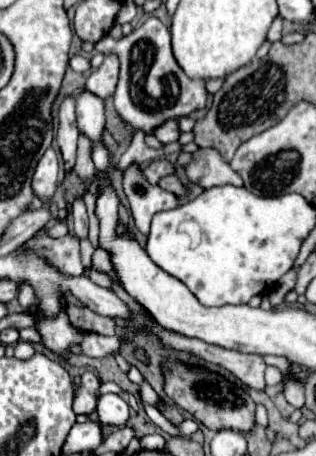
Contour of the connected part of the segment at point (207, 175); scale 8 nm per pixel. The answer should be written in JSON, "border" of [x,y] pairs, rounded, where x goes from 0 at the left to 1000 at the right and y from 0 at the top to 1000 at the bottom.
{"border":[[[627,325],[608,338],[601,373],[589,368],[589,390],[627,408],[671,412],[671,408],[703,408],[703,404],[734,404],[734,408],[766,408],[759,382],[747,382],[722,355],[696,342],[690,329],[677,325]]]}

